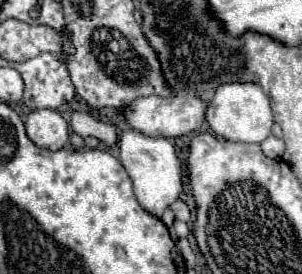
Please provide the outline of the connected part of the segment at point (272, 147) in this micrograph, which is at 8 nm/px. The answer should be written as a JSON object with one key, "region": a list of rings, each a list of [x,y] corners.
{"region":[[[269,135],[269,139],[265,139],[265,143],[261,143],[261,149],[267,157],[273,157],[273,159],[279,159],[283,155],[283,149],[285,149],[285,143],[281,137],[275,137],[275,135]]]}

